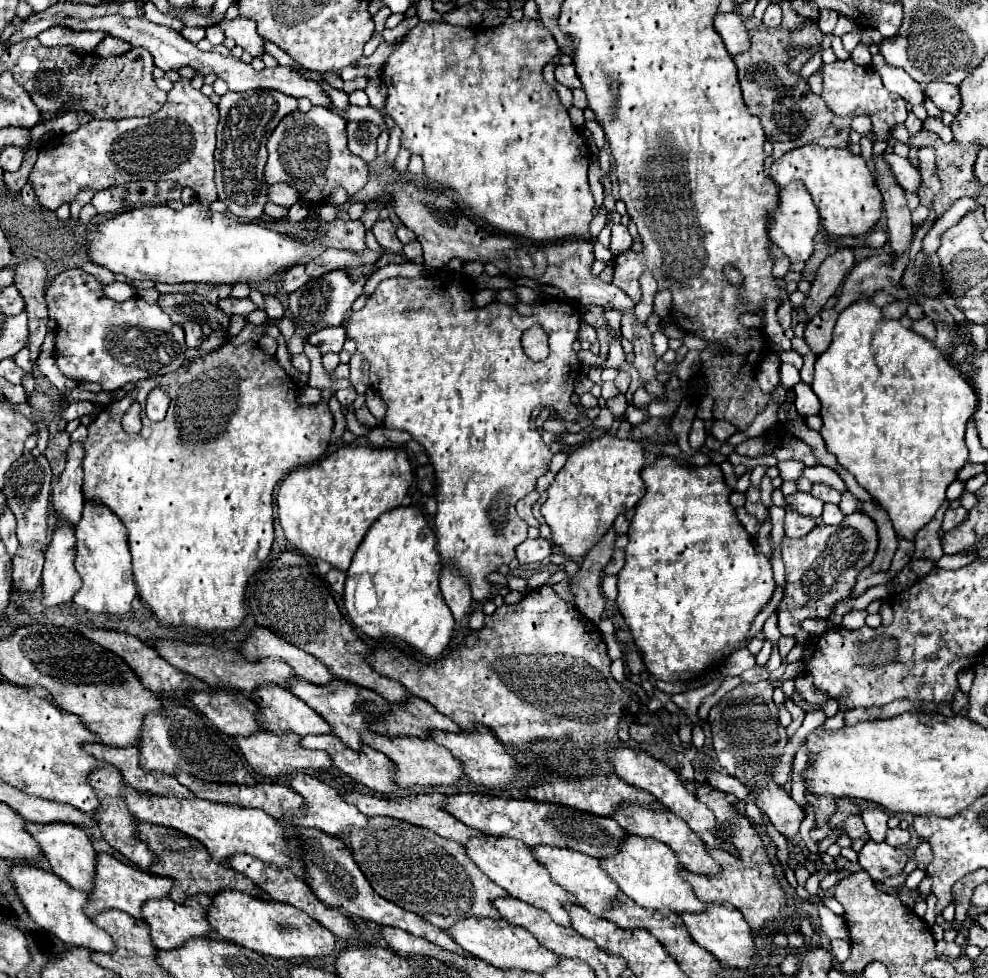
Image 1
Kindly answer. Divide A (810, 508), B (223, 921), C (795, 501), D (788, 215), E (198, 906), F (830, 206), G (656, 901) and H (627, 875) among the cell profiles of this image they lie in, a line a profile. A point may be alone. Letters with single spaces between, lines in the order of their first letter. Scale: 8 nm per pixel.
A C
B
D
E
F
G H

